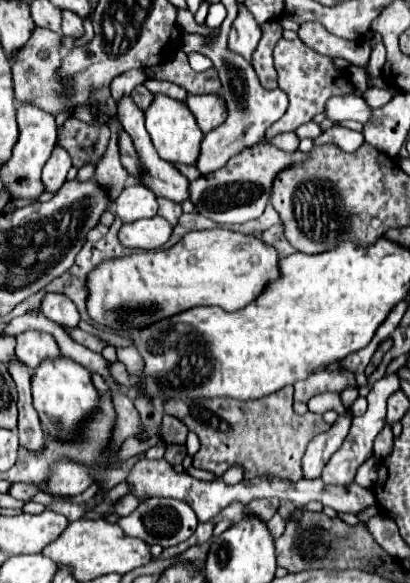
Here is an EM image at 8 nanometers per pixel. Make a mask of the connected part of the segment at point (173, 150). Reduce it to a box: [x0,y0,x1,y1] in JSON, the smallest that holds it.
[146,94,202,164]

